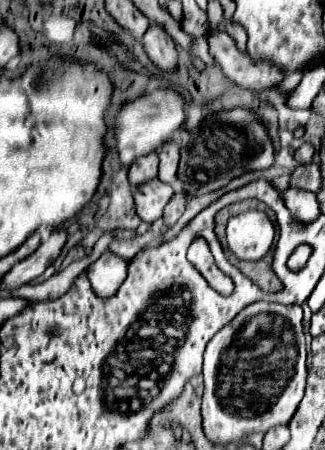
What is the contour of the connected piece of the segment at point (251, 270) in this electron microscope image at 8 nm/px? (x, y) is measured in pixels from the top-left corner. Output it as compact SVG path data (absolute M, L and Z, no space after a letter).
M273 251L263 257L261 261L239 261L235 259L233 263L241 269L243 275L247 275L251 281L255 281L263 291L281 291L283 283L277 279L277 275L271 269L271 261L273 261Z

